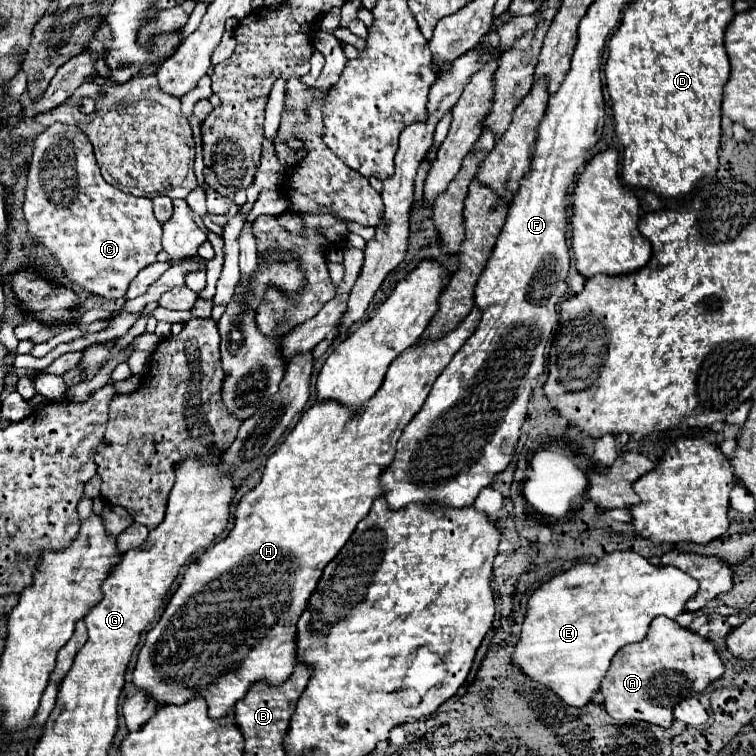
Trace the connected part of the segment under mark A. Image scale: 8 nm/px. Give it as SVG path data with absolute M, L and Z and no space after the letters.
M656 617L642 641L626 645L614 655L600 691L604 693L604 707L610 717L614 717L618 721L638 719L638 721L648 721L648 723L660 725L660 727L670 727L672 709L684 697L694 697L694 695L702 693L712 681L720 679L722 673L724 673L724 663L722 663L712 639L700 637L698 633L678 625L676 621L672 621L668 617Z

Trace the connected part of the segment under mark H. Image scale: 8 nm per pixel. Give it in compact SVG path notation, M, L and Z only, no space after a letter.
M474 307L468 317L442 339L426 341L422 347L404 351L392 361L382 387L364 407L352 411L338 403L316 403L300 417L286 441L268 457L260 483L240 499L234 513L234 529L188 567L164 615L156 627L148 631L134 669L132 683L136 689L152 697L158 707L184 705L192 697L202 695L212 721L220 721L254 683L266 681L278 687L292 675L296 667L296 645L292 645L292 641L296 637L300 611L304 611L308 597L316 589L322 569L338 555L358 521L368 515L374 499L382 495L378 477L392 463L402 429L420 411L440 371L464 345L466 337L474 333L478 319L480 311Z

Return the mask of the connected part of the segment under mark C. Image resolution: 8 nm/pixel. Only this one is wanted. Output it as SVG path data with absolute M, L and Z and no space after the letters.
M54 123L32 139L32 147L34 151L28 167L26 199L22 205L30 237L56 257L58 267L62 267L64 285L78 285L104 299L124 297L138 271L154 263L156 255L162 251L162 225L154 217L152 201L108 185L100 175L92 143L76 125Z

